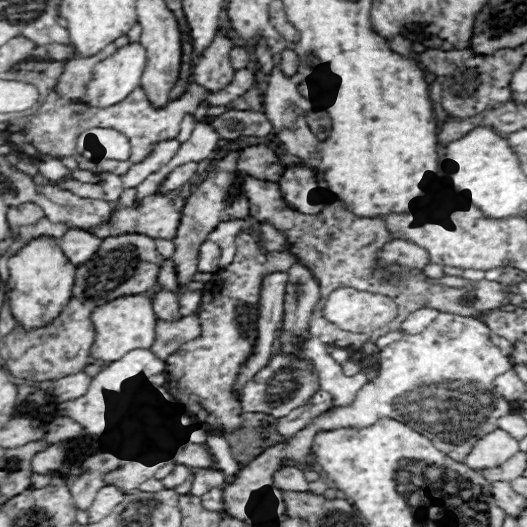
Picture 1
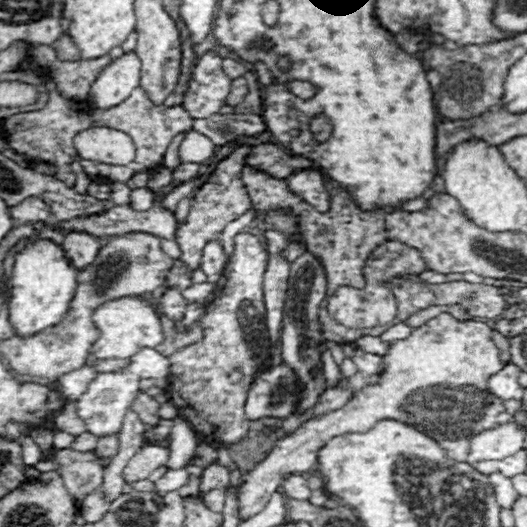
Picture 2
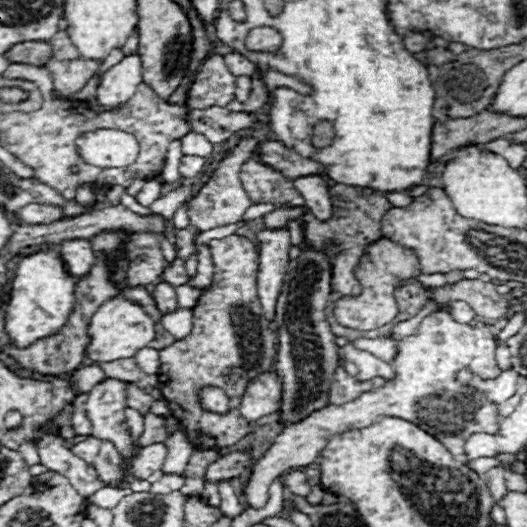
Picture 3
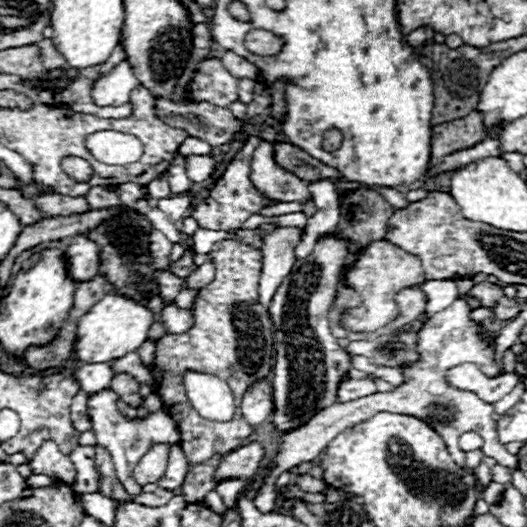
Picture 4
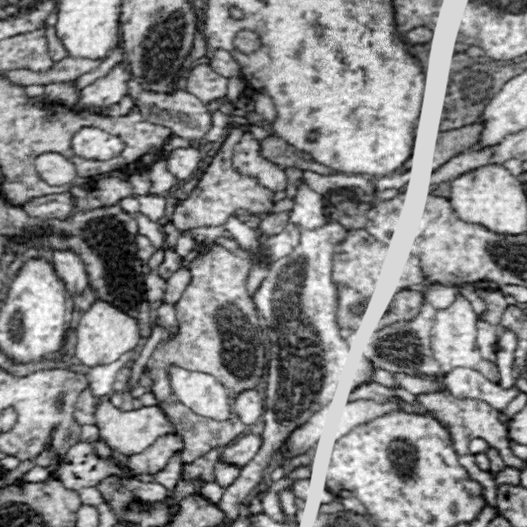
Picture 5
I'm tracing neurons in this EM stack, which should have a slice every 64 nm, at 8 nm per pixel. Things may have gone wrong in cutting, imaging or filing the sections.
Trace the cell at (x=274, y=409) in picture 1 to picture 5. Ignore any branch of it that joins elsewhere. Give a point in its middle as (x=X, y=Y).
(x=250, y=407)

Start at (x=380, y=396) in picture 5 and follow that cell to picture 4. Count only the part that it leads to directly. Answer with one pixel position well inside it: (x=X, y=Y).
(x=355, y=389)

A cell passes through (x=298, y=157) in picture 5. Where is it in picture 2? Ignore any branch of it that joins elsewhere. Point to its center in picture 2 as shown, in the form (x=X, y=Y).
(x=269, y=157)

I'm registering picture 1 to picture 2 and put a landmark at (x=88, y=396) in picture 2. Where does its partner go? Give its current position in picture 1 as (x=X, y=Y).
(x=89, y=398)

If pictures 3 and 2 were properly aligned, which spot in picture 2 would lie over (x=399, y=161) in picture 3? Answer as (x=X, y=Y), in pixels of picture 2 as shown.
(x=401, y=163)

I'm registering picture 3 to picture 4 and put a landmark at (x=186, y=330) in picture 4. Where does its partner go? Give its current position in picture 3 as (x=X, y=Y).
(x=186, y=339)

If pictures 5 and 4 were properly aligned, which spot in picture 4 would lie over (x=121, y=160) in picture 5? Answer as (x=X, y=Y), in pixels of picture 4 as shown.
(x=139, y=163)

